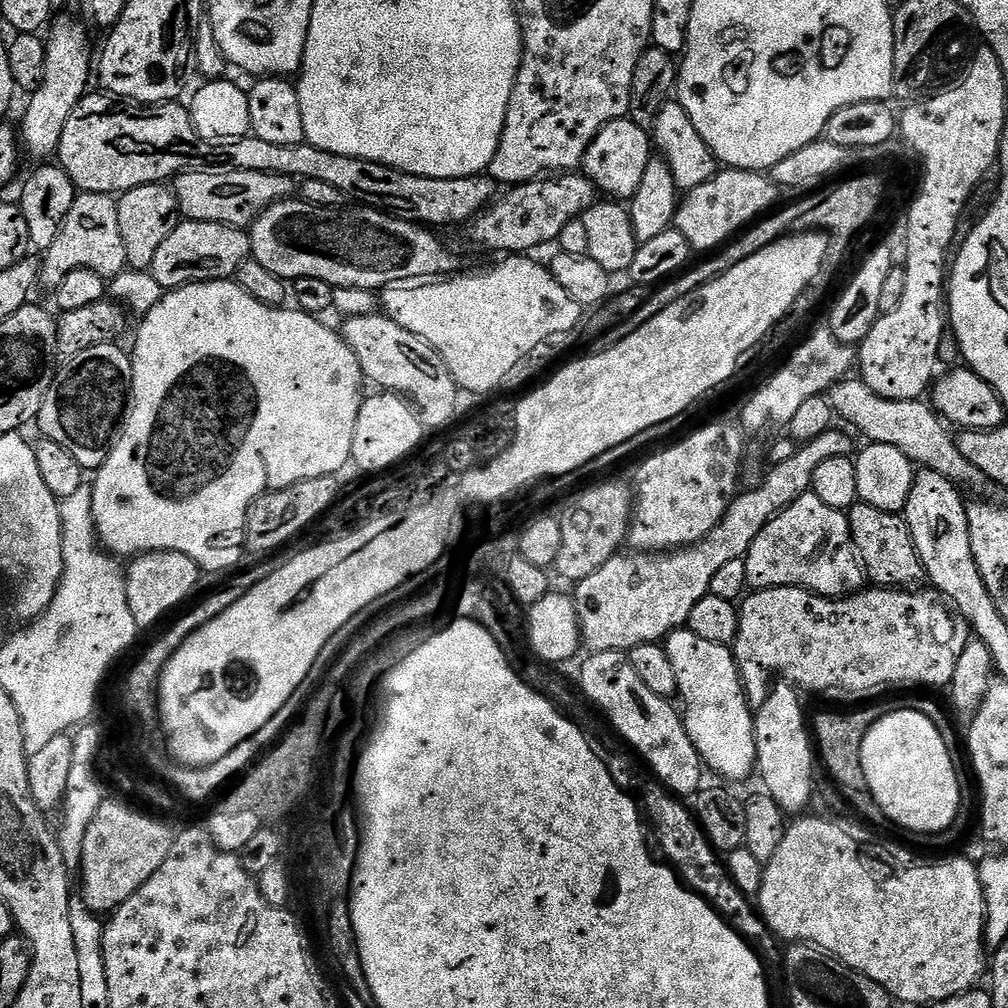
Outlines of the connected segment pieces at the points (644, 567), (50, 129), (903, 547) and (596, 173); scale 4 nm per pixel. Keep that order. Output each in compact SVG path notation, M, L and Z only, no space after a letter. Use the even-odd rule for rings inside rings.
M833 426L827 432L818 434L818 438L800 444L798 454L786 462L778 462L771 465L765 471L763 480L759 486L741 491L733 500L732 505L726 510L722 522L706 534L696 544L690 544L686 548L677 548L666 552L637 552L625 551L610 558L604 566L599 566L594 574L590 574L584 580L575 585L574 599L576 613L580 619L580 635L582 644L589 653L593 652L622 652L627 653L639 644L654 644L663 641L668 633L687 625L690 618L690 610L702 602L702 598L710 593L710 581L714 573L725 562L743 560L748 555L750 546L758 534L762 534L764 527L786 506L790 506L795 500L804 495L812 487L814 470L826 462L826 458L838 458L839 456L852 456L852 440L844 432L839 432L839 427Z
M58 20L46 32L46 74L42 74L38 90L27 97L28 109L24 121L18 124L23 151L27 155L29 152L36 162L47 161L59 153L62 130L66 130L74 106L89 91L88 75L91 77L94 72L94 48L92 52L87 30L76 20Z
M857 502L847 509L850 534L856 547L856 555L864 565L865 577L878 588L911 589L919 580L925 579L924 567L918 558L910 526L906 526L903 515L878 510L874 506Z
M625 118L610 122L598 130L584 155L582 172L605 197L617 202L628 202L631 201L634 190L638 190L638 185L642 183L646 166L653 158L654 141L649 129Z

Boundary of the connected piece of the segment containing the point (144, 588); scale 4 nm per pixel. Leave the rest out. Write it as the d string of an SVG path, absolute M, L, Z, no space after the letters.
M144 552L126 568L126 598L137 629L152 628L167 612L172 612L192 591L202 577L202 569L186 554L177 552Z

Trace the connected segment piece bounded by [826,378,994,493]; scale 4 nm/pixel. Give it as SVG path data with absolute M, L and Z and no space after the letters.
M859 378L841 380L839 384L828 389L826 399L830 402L833 413L839 419L841 416L846 423L853 424L865 436L865 441L902 450L902 454L906 454L906 458L911 460L913 465L934 474L942 474L942 478L959 486L965 493L993 491L992 480L986 478L986 474L982 474L982 470L978 470L974 462L962 458L962 450L958 450L956 445L956 436L948 433L949 425L940 413L933 409L931 403L923 399L882 398L874 394L874 390L870 390L870 386L866 386Z

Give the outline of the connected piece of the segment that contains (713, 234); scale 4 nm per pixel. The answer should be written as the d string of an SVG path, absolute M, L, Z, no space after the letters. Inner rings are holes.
M740 168L720 170L679 201L674 227L697 253L708 254L731 241L745 226L763 217L773 207L771 204L776 195L778 189L765 173L744 172Z

